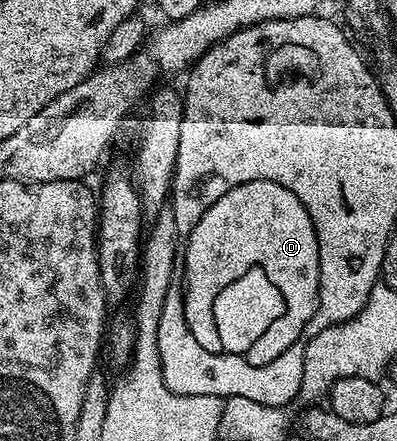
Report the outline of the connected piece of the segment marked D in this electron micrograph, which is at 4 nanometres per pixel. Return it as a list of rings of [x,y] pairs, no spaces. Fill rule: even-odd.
[[[252,180],[250,184],[240,184],[238,188],[230,188],[230,192],[226,192],[226,196],[222,196],[221,199],[216,200],[214,204],[210,204],[210,208],[206,208],[206,212],[202,214],[202,220],[198,220],[198,224],[194,224],[194,232],[190,232],[190,236],[183,243],[182,270],[183,266],[185,292],[184,294],[182,293],[182,301],[184,304],[184,311],[186,312],[186,324],[190,328],[194,340],[198,340],[198,344],[202,344],[202,348],[206,348],[215,354],[226,353],[246,355],[248,362],[255,366],[270,364],[270,360],[282,356],[282,352],[286,352],[286,348],[290,348],[290,344],[301,341],[306,324],[310,320],[310,316],[314,316],[316,304],[320,301],[320,257],[318,256],[318,236],[314,232],[314,224],[310,220],[310,212],[306,212],[302,200],[298,200],[298,196],[294,196],[294,192],[290,192],[290,188],[282,188],[282,184],[274,184],[270,180]],[[251,270],[261,270],[264,274],[248,274]],[[267,282],[276,289],[276,294],[262,295],[253,306],[245,308],[244,314],[239,314],[239,312],[236,311],[236,297],[248,298],[252,294],[252,286],[264,286]]]

